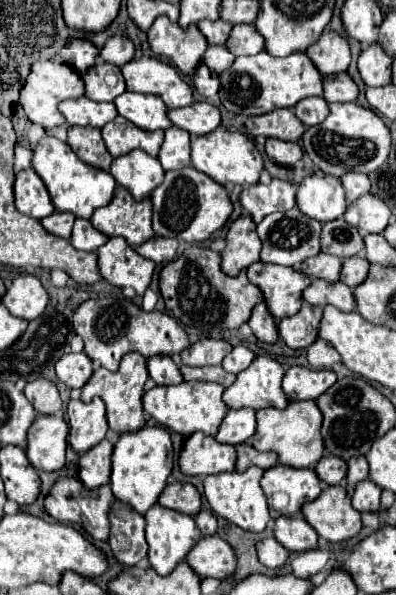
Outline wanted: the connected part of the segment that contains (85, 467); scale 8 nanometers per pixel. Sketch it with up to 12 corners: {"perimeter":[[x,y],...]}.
{"perimeter":[[100,441],[80,457],[88,489],[110,483],[112,443]]}

